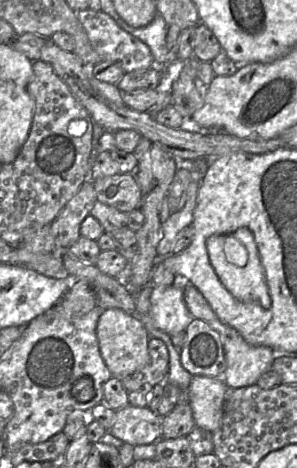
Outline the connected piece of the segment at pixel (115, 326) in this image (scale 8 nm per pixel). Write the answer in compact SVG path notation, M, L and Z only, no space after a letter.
M106 309L99 317L96 334L100 354L113 377L122 380L129 374L143 371L149 364L148 343L151 336L138 316L120 309Z

